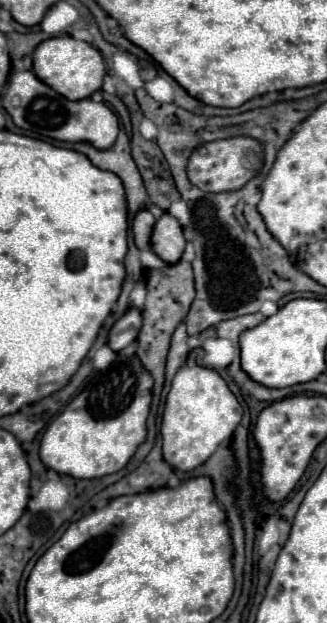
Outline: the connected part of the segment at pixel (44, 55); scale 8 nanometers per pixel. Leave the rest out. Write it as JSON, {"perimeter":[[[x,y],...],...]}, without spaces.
{"perimeter":[[[60,35],[60,37],[50,37],[42,41],[36,51],[34,51],[34,75],[50,85],[56,93],[62,93],[66,99],[78,101],[90,97],[94,91],[100,91],[102,79],[104,79],[104,59],[98,49],[94,49],[86,41],[78,41],[70,35]]]}

